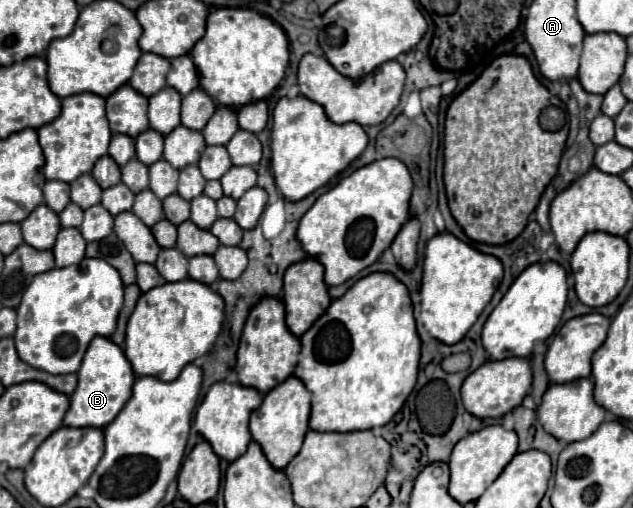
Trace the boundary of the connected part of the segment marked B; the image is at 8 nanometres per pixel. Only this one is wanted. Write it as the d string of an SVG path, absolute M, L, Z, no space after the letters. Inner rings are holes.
M95 337L83 357L83 365L79 369L79 385L71 395L71 407L63 419L65 427L107 427L121 407L131 397L131 389L135 383L135 373L131 363L125 359L125 353L119 345L115 345L107 337Z

